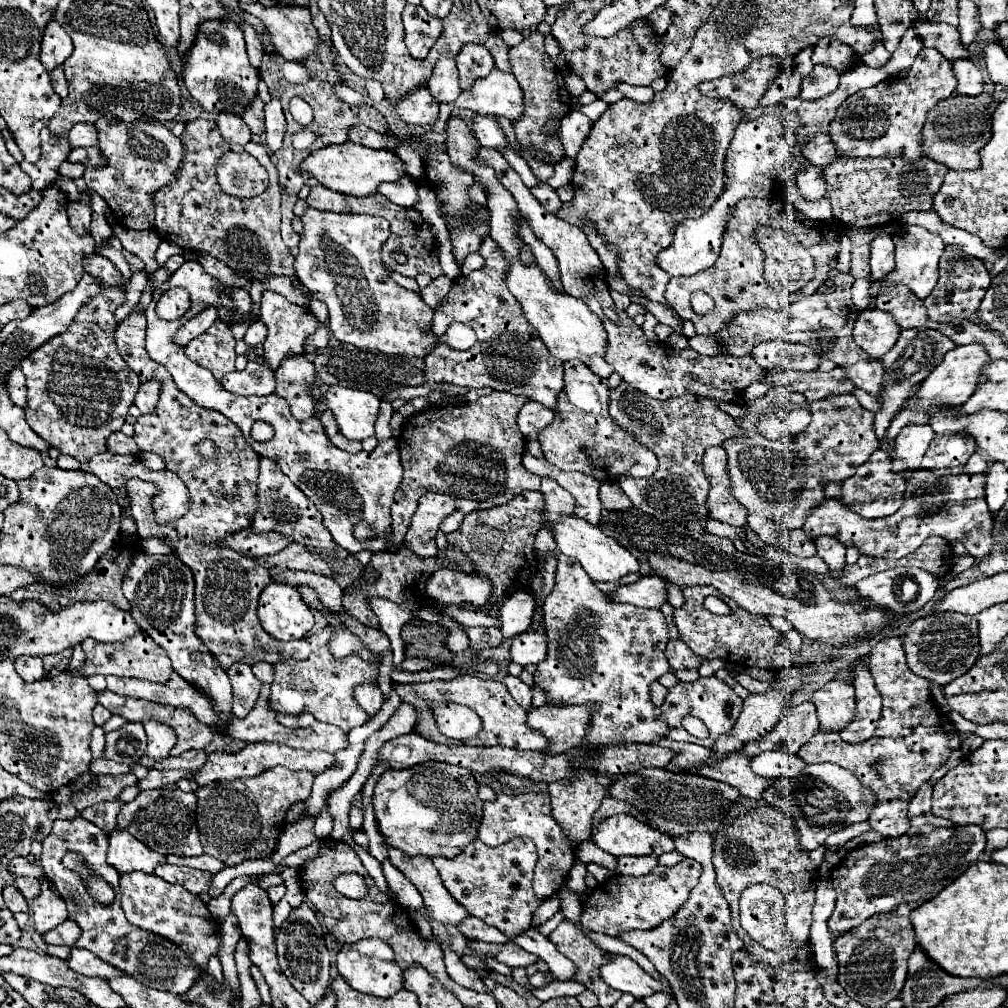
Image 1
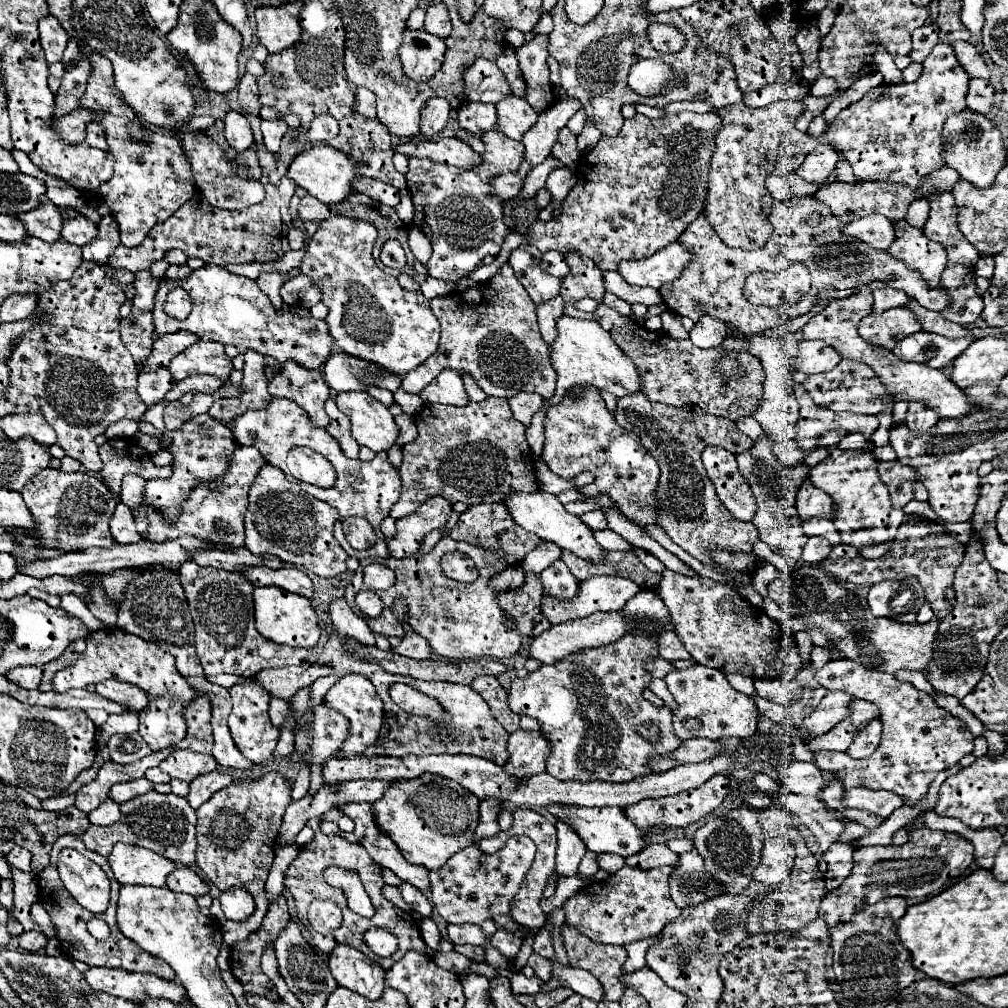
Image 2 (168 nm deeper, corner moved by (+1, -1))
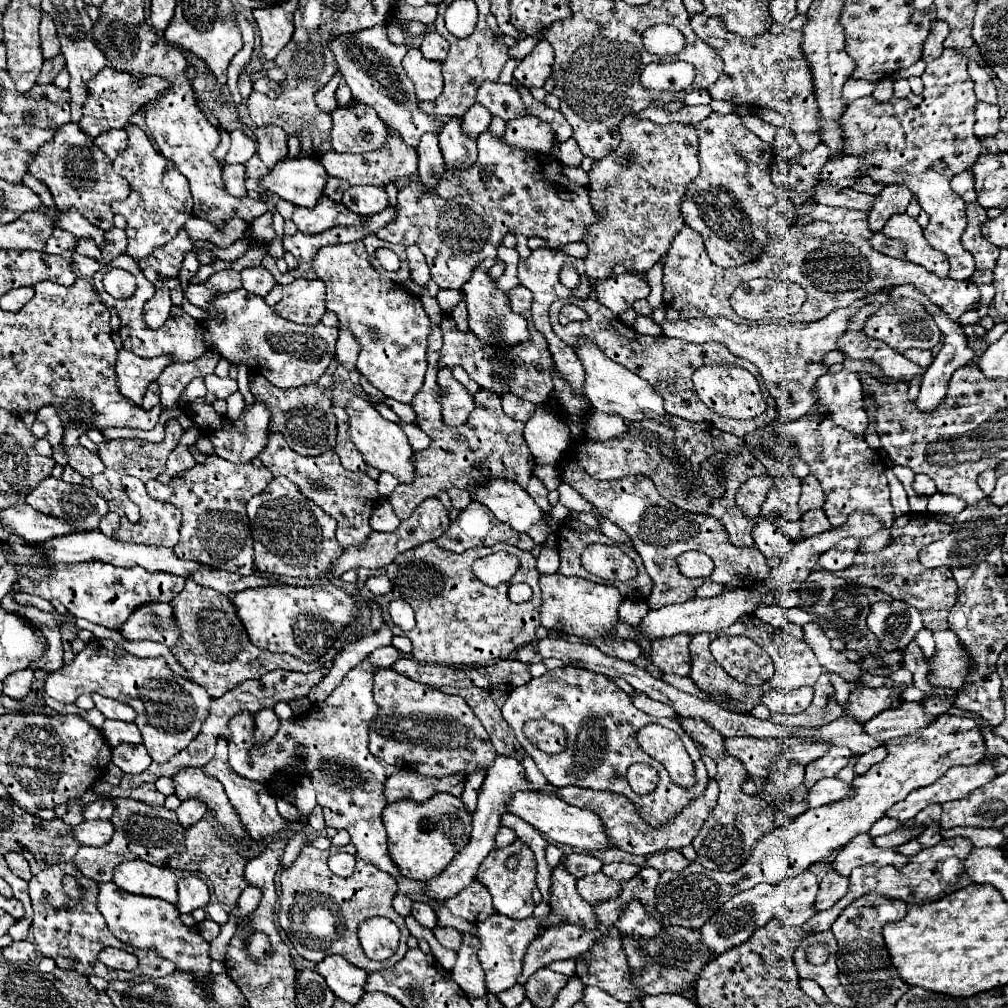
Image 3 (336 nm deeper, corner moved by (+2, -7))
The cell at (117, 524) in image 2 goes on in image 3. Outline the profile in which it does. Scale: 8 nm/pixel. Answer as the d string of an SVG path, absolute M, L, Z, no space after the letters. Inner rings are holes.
M109 513L109 519L105 519L103 523L99 523L99 531L107 537L113 535L113 531L119 527L119 515L117 513Z

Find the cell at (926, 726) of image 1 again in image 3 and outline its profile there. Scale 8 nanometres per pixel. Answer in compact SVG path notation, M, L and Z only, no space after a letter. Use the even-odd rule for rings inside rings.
M939 717L929 729L913 737L901 737L887 741L887 757L879 765L871 767L865 775L855 777L853 793L839 803L809 809L785 827L777 827L763 835L753 845L751 857L735 871L709 871L701 863L693 861L689 869L679 873L663 871L655 887L655 907L671 923L681 927L699 929L709 917L733 895L751 889L759 883L781 883L797 877L813 863L823 863L827 857L845 847L857 833L869 833L873 823L885 817L887 809L903 801L911 791L935 783L955 765L973 765L985 757L985 739L975 719L967 717Z

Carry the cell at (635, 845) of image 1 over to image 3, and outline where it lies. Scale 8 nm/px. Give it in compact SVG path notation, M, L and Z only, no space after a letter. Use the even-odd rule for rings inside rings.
M517 791L511 801L507 803L509 813L521 817L529 825L533 825L537 831L545 833L547 839L555 843L565 843L573 847L583 847L589 851L595 849L609 849L605 829L601 825L601 819L595 813L589 813L587 809L575 809L571 805L565 805L565 801L557 799L555 795L545 795L537 791Z

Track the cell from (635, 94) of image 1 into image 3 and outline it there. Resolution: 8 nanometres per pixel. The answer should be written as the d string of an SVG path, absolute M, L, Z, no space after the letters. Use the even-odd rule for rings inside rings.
M693 89L691 93L685 95L685 105L709 105L711 95L705 89Z

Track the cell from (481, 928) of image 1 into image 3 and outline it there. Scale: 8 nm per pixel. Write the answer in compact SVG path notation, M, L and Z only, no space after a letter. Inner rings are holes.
M435 927L433 929L433 935L447 949L457 951L457 945L461 945L461 933L455 931L455 929L451 929L451 927Z

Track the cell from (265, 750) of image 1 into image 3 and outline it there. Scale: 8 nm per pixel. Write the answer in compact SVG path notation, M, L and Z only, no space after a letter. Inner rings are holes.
M183 801L175 813L179 823L187 829L205 817L205 805L201 805L201 801Z

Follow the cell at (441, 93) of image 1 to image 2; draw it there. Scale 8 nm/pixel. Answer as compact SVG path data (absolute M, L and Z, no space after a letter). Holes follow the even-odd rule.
M432 97L424 103L422 109L422 123L420 123L420 131L426 139L432 139L436 133L440 133L450 117L450 103L448 99L442 97Z

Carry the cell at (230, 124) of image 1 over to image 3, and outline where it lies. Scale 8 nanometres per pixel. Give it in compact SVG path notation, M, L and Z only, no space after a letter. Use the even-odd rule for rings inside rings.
M241 129L231 131L231 147L225 157L225 163L243 165L245 161L249 161L255 155L255 151L257 151L257 147L255 147L253 139L245 135L245 131L241 131Z

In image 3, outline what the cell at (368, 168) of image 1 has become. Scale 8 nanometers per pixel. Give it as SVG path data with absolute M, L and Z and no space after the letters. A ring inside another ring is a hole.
M287 157L261 177L259 185L297 207L313 207L317 205L317 197L323 195L325 169L315 157Z

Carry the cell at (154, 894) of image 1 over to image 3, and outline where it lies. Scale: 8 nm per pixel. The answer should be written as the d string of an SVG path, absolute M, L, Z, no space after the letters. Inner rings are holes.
M99 883L97 909L105 917L111 933L123 943L129 943L141 949L157 949L165 959L173 961L177 969L189 971L199 981L209 983L209 979L205 979L209 975L209 963L211 963L209 943L199 933L191 933L179 921L179 913L175 905L169 905L167 901L155 899L155 897L129 895L127 891L119 889L115 883Z

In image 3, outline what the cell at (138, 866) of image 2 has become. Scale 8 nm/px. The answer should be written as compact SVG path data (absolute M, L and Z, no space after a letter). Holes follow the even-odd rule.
M125 861L115 869L117 887L127 893L157 897L177 905L177 875L165 867L153 867L147 861Z

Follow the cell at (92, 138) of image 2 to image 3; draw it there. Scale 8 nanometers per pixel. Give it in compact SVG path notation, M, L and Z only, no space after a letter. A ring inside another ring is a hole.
M123 129L121 131L105 131L99 137L95 137L95 145L101 147L109 159L115 159L115 155L119 155L127 147L127 133Z

